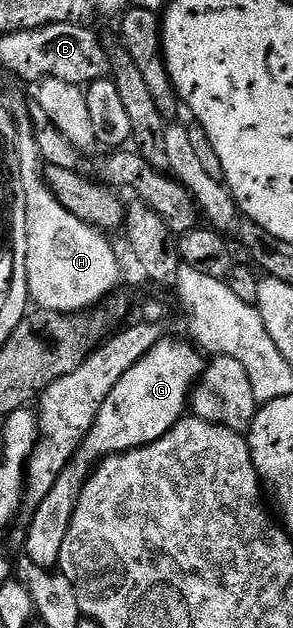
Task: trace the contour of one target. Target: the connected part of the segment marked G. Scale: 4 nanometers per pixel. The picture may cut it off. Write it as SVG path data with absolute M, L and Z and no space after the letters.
M159 340L143 358L130 366L130 370L126 370L126 374L122 374L122 378L118 378L118 386L114 386L106 402L102 402L102 410L98 410L98 418L94 418L90 434L86 434L66 470L58 474L58 482L54 482L50 494L42 498L42 506L30 513L29 520L32 521L24 536L23 553L28 560L43 568L55 569L60 562L62 542L66 542L78 498L92 475L92 469L107 456L158 442L185 415L192 389L206 367L205 357L198 351L197 345L185 340Z

